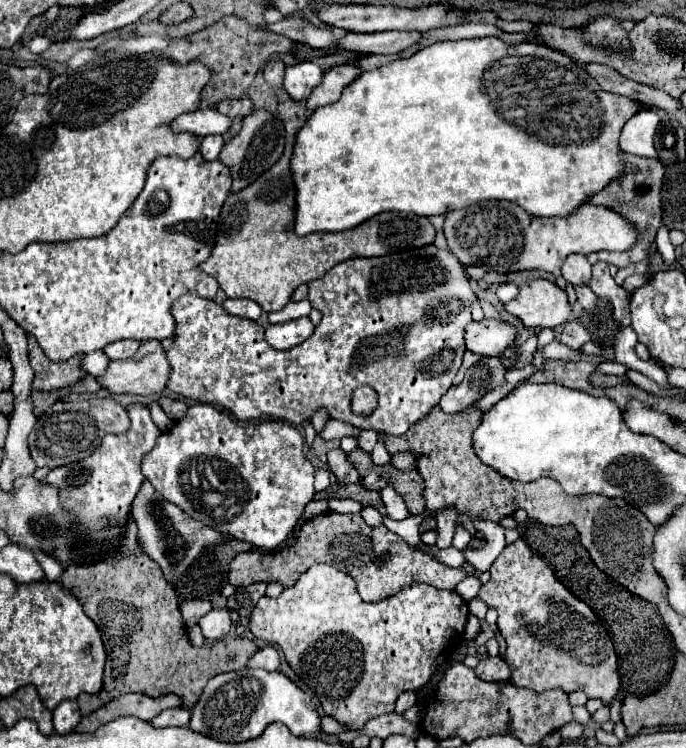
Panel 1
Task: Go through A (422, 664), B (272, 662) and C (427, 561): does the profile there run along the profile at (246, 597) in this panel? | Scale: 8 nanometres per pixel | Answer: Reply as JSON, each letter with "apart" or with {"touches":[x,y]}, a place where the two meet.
{"A":{"touches":[255,606]},"B":"apart","C":{"touches":[252,583]}}

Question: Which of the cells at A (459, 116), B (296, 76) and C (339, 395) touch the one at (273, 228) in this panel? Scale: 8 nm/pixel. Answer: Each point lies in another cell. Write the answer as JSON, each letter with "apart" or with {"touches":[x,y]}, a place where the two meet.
{"A":{"touches":[331,231]},"B":{"touches":[287,92]},"C":{"touches":[345,260]}}

